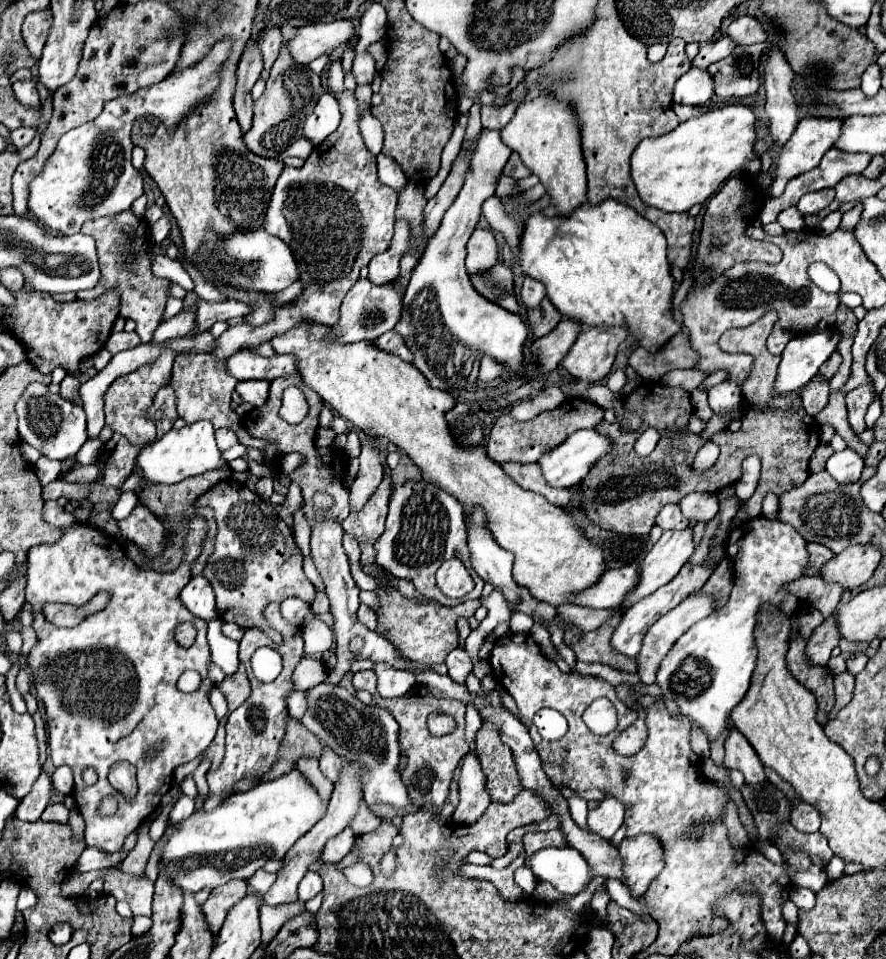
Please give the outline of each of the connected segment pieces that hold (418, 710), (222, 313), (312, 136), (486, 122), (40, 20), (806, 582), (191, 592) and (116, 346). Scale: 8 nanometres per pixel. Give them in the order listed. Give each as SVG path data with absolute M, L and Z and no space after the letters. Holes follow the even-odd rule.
M360 671L354 673L352 679L354 689L366 689L374 695L376 705L382 705L390 711L394 711L396 721L400 723L400 747L402 747L402 755L406 755L408 763L402 769L402 781L408 789L408 797L412 799L414 805L418 807L440 807L446 797L448 797L448 789L450 789L450 781L454 775L454 769L458 767L460 759L466 755L466 741L464 741L464 713L466 713L466 705L462 701L456 699L436 699L432 697L428 691L418 691L412 689L410 693L402 695L402 697L394 697L394 699L382 699L376 693L376 675L374 671ZM430 713L448 713L456 719L458 727L444 737L432 737L428 731L428 715Z
M188 293L184 299L184 309L188 309L192 303L198 301L198 313L196 313L196 325L198 331L208 331L216 321L228 321L234 317L244 317L248 313L252 313L252 305L244 303L244 301L236 301L236 299L228 299L228 301L220 301L220 303L208 303L198 299L198 295Z
M324 93L320 101L316 103L314 111L310 117L306 117L304 125L304 135L318 145L318 141L324 141L340 123L340 111L338 111L338 101L330 95Z
M510 102L502 107L482 105L481 122L483 128L501 130L512 119L519 104L518 102Z
M38 11L26 17L24 25L22 25L22 35L26 41L26 47L30 51L32 57L40 57L46 37L48 37L48 29L50 29L50 11Z
M818 576L800 577L792 581L792 585L788 583L786 589L796 597L812 597L814 607L825 619L833 615L844 592L837 583L824 583Z
M192 577L192 581L182 589L182 603L198 617L204 617L204 621L212 621L218 617L216 613L216 601L212 585L206 577Z
M122 331L122 333L112 333L104 347L106 347L112 355L116 355L116 353L120 353L120 351L124 351L124 349L128 349L128 347L136 347L136 345L140 345L138 333L126 333L126 331Z

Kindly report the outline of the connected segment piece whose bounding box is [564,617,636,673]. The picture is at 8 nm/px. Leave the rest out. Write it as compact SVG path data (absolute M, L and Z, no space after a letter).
M614 617L614 621L606 621L606 625L602 625L600 629L586 633L582 637L582 641L574 641L574 637L564 637L566 643L572 647L572 651L576 653L578 661L584 663L604 663L610 665L618 671L626 671L626 673L634 673L636 665L634 659L614 653L612 645L610 645L610 637L612 637L612 629L618 625L618 619Z

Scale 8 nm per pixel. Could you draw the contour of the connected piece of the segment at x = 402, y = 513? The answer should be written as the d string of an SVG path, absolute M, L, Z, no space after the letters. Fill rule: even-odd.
M422 479L400 485L394 489L390 497L390 513L386 519L386 531L376 543L376 563L390 571L398 579L408 579L414 583L414 587L428 599L436 599L442 605L458 605L468 599L480 599L484 581L474 575L472 563L470 563L470 551L466 545L466 525L464 525L464 513L462 505L454 497L450 497L446 491L438 489L432 483L426 483ZM458 557L468 573L474 579L474 589L462 597L462 599L448 599L436 585L436 569L442 561Z

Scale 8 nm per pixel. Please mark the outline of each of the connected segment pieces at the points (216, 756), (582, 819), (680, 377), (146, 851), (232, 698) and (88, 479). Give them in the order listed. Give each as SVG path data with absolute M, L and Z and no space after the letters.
M226 717L220 721L218 733L216 733L210 749L205 751L204 759L212 759L212 769L218 769L218 765L222 763L222 757L224 757L224 725L226 725Z
M570 797L570 799L568 799L568 803L570 803L570 813L572 813L574 821L576 821L580 827L588 829L588 825L586 825L586 815L588 815L586 801L584 801L584 799L580 799L580 797Z
M676 369L666 373L660 380L664 385L680 387L691 392L702 383L707 374L698 369Z
M148 821L144 823L134 849L121 862L121 871L137 877L145 875L146 863L155 845L149 836L150 824L151 822Z
M242 665L234 675L226 677L220 683L220 691L224 693L224 697L228 697L228 713L232 713L238 707L238 703L244 703L250 697L250 681Z
M76 463L74 467L70 467L62 475L62 479L68 481L68 483L94 483L98 479L98 473L100 473L98 465L80 465L80 463Z

